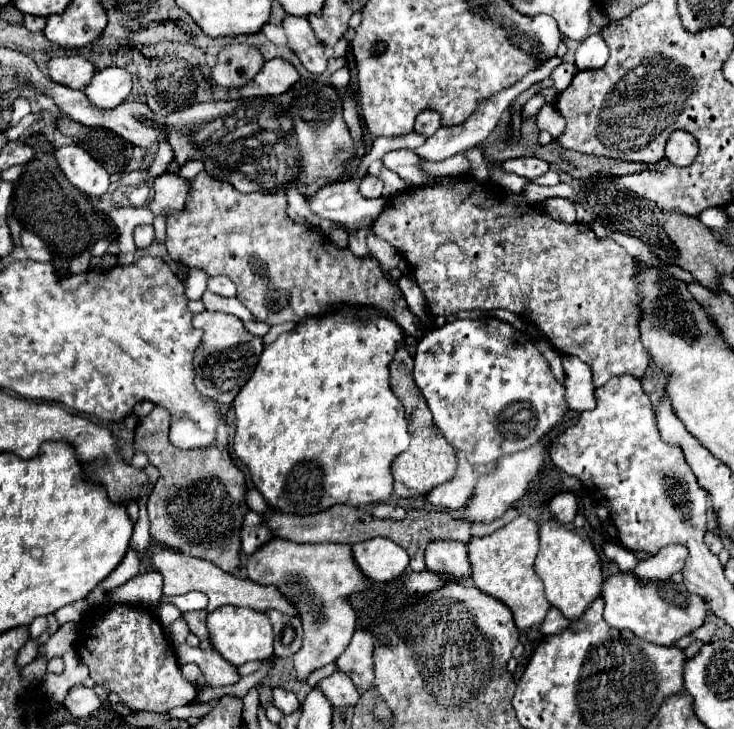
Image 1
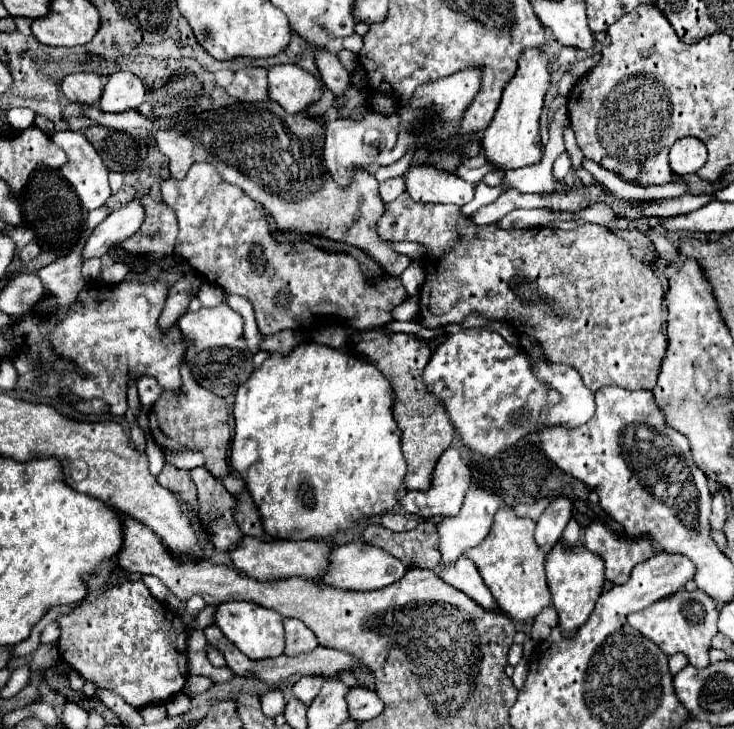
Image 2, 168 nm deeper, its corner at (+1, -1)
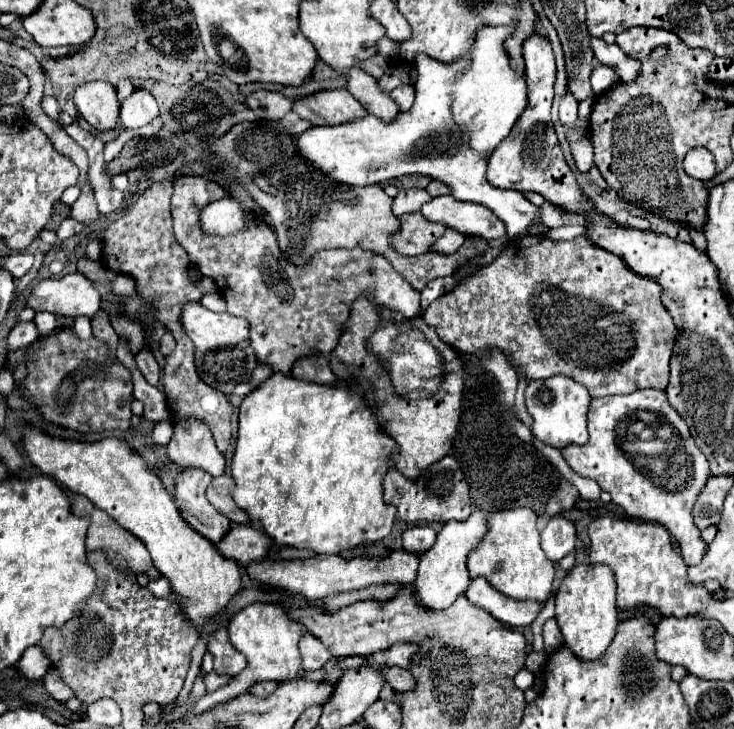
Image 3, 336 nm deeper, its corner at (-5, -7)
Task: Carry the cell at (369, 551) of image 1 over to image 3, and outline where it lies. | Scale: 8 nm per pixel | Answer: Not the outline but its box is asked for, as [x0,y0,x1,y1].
[246,549,420,599]

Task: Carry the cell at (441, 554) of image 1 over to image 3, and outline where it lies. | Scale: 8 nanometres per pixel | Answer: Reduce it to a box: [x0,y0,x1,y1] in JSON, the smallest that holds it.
[466,579,544,627]

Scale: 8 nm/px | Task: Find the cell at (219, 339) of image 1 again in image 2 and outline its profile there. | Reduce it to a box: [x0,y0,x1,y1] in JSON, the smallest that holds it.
[178,305,252,397]

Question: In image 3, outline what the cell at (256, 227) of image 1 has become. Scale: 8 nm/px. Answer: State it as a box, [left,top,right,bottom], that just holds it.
[172,177,420,377]

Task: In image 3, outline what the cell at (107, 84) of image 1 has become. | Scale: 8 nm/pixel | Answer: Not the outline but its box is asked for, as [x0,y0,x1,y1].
[120,89,158,129]

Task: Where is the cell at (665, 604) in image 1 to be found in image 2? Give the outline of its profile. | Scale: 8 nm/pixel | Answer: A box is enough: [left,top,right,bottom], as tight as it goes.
[626,589,718,667]

